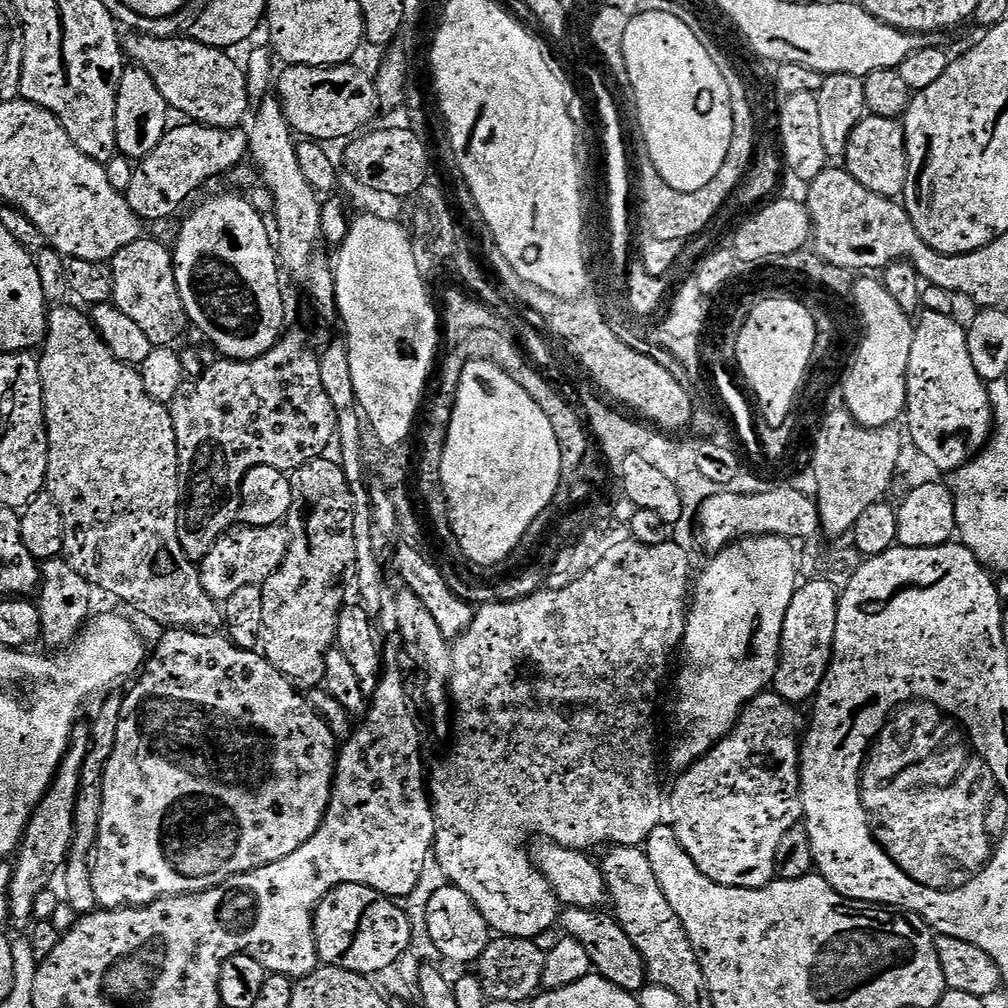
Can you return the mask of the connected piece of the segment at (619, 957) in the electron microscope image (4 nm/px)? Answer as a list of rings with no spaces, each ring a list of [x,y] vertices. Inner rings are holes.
[[[565,907],[562,912],[564,932],[569,937],[575,937],[576,941],[585,946],[595,971],[605,980],[622,990],[639,994],[649,983],[648,968],[644,964],[643,954],[635,948],[634,942],[630,940],[623,926],[617,923],[616,916],[612,914],[607,916],[606,913],[607,911],[597,911],[595,908]]]

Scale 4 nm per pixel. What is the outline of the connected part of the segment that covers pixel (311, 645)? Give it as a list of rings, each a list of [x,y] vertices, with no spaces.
[[[321,458],[306,462],[291,473],[293,504],[287,514],[286,527],[290,533],[288,553],[270,578],[262,585],[262,611],[266,617],[268,642],[266,655],[278,671],[301,689],[320,688],[326,674],[327,652],[334,648],[339,614],[348,596],[348,584],[356,579],[356,550],[354,540],[355,498],[350,490],[343,466],[335,459]]]

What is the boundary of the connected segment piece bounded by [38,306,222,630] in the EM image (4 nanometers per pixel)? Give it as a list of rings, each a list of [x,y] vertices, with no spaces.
[[[56,306],[48,313],[48,330],[42,341],[44,353],[39,353],[40,377],[44,387],[44,425],[48,431],[48,479],[47,495],[54,498],[58,510],[62,510],[68,537],[64,543],[66,559],[78,574],[85,576],[97,589],[109,592],[128,604],[133,604],[142,615],[156,624],[164,624],[165,629],[191,628],[193,630],[216,630],[222,624],[222,608],[217,601],[211,600],[200,581],[200,569],[186,554],[180,541],[182,523],[182,473],[178,442],[174,434],[171,411],[159,404],[146,392],[146,386],[139,371],[133,365],[122,362],[101,338],[100,331],[92,323],[91,315],[79,312],[81,309]]]

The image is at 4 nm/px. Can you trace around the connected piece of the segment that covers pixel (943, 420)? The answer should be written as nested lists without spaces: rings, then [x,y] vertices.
[[[929,311],[927,314],[921,315],[919,317],[918,323],[915,325],[915,330],[916,330],[916,341],[914,342],[914,350],[912,351],[912,367],[908,371],[908,410],[906,413],[906,421],[908,420],[908,432],[907,435],[910,437],[912,435],[912,440],[914,443],[916,443],[915,449],[926,456],[928,458],[931,458],[934,463],[936,463],[936,466],[938,466],[941,470],[941,473],[944,474],[951,474],[956,471],[957,468],[962,467],[963,464],[968,464],[970,463],[977,455],[979,455],[980,452],[984,451],[985,448],[988,446],[989,439],[994,431],[994,413],[992,411],[992,395],[989,392],[989,385],[986,383],[985,380],[981,378],[981,376],[978,374],[978,370],[975,369],[974,366],[974,358],[972,357],[972,354],[970,352],[970,346],[968,345],[968,334],[965,328],[965,325],[960,325],[958,321],[956,321],[956,318],[953,318],[951,315],[940,315],[937,312],[931,312]]]

